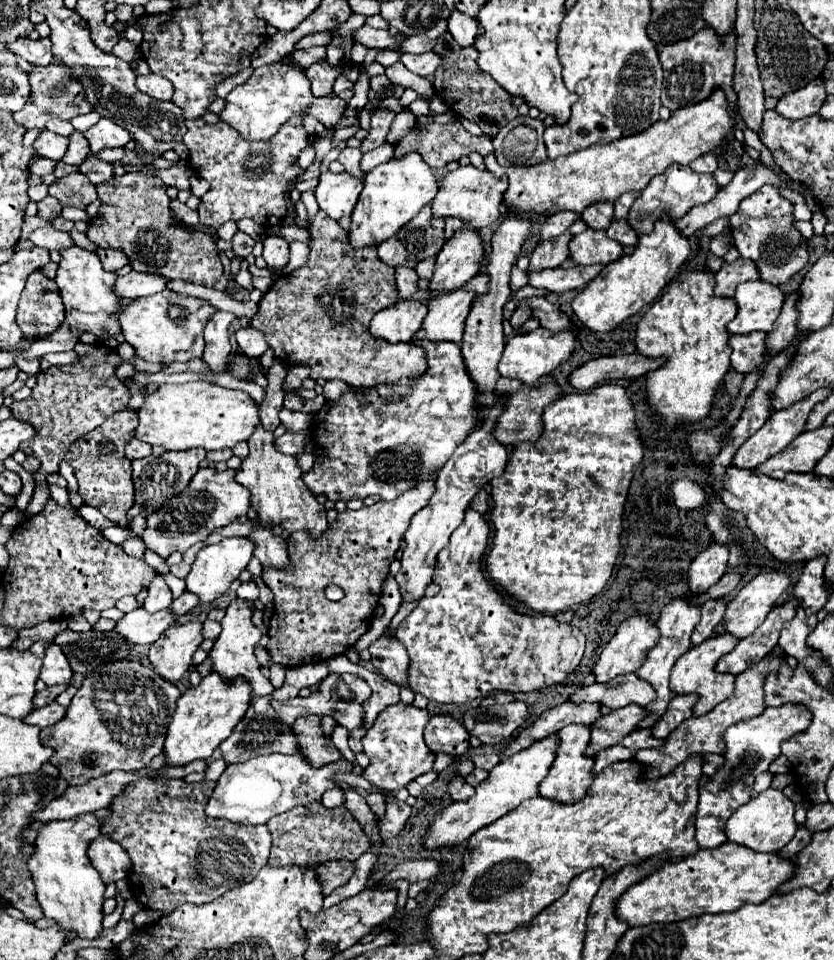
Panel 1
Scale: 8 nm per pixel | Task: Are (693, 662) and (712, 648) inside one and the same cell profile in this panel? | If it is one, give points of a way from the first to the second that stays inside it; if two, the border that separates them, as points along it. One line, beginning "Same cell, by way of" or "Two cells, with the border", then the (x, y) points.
Same cell, by way of (695, 662)

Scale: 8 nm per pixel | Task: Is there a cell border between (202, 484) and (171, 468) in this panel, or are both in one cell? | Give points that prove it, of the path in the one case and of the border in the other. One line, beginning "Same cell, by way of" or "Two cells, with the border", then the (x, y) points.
Two cells, with the border (146, 516), (158, 511), (159, 507), (162, 507), (167, 501), (179, 495), (181, 491), (184, 491), (189, 486), (195, 473), (200, 469)

